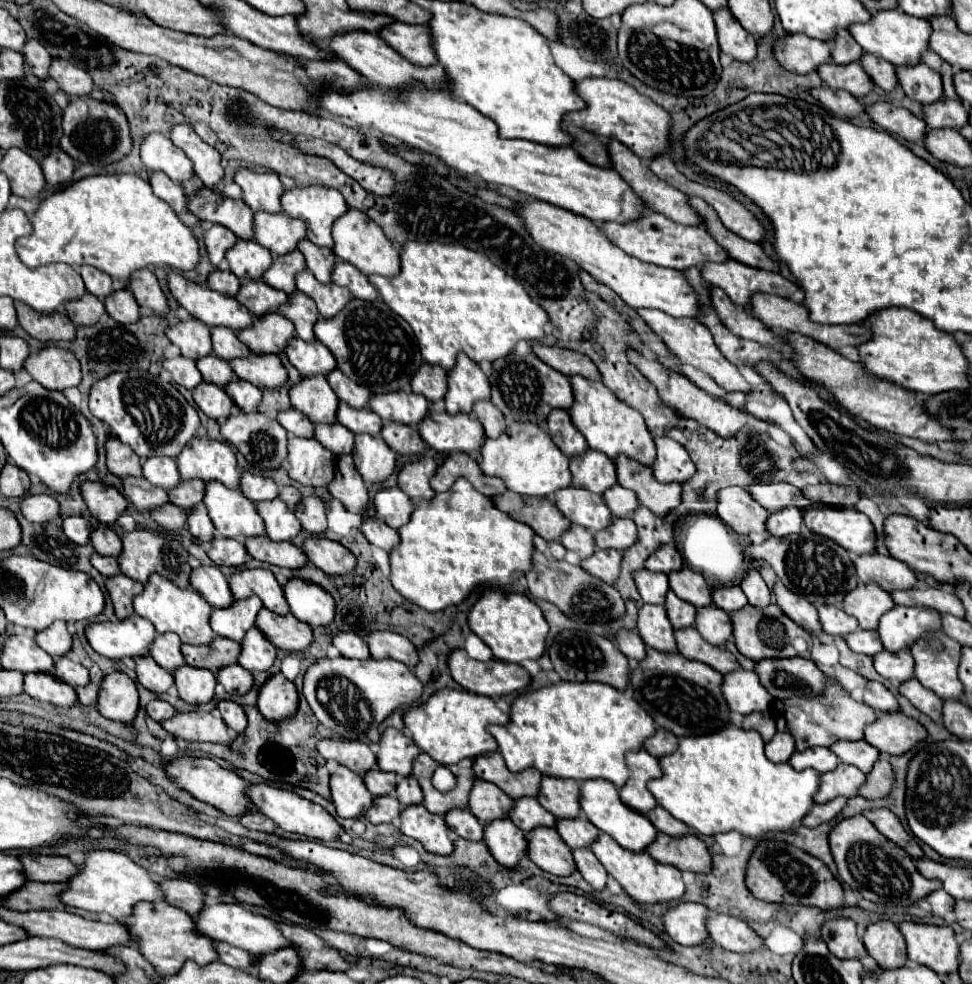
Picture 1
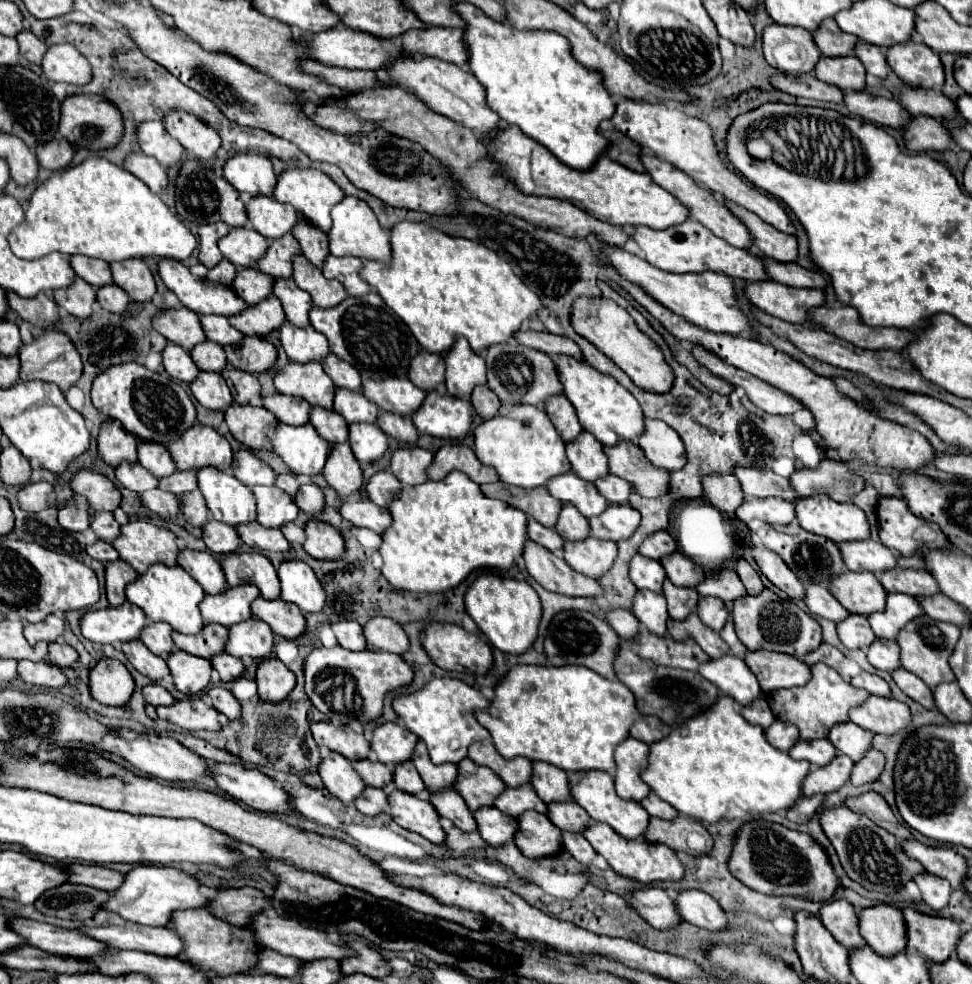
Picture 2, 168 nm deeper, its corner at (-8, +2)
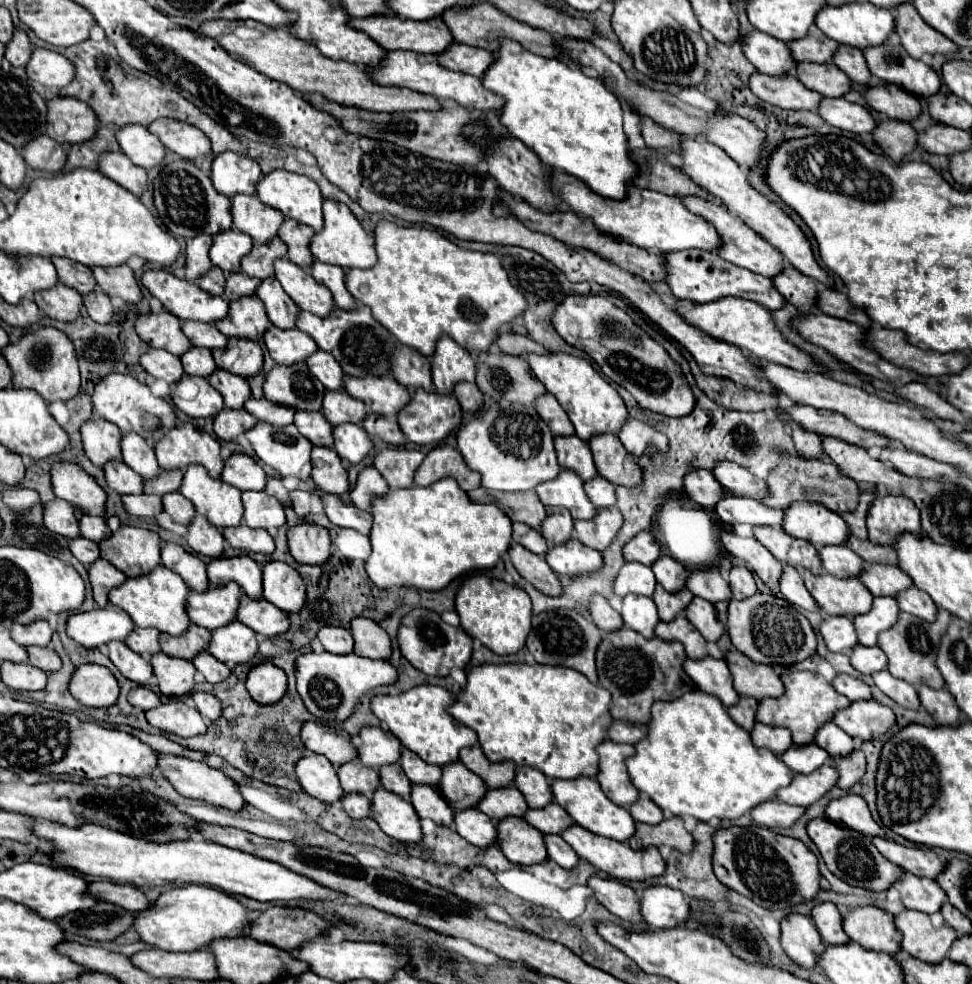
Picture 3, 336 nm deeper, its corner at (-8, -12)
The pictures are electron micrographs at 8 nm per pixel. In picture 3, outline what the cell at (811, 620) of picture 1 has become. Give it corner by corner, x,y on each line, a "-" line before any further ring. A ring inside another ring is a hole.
722,532
720,540
732,556
742,558
768,588
778,592
778,574
782,574
782,564
754,536
742,538
734,532

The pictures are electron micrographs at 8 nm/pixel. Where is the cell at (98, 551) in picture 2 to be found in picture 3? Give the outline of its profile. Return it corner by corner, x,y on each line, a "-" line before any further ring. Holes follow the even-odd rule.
82,536
70,540
70,552
72,552
82,564
94,562
94,560
98,560
98,556
100,556
98,544
96,544
96,542
90,542
88,538
82,538

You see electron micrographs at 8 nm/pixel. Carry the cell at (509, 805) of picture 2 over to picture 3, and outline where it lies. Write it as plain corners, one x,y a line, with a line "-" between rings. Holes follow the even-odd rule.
514,786
488,788
478,802
478,810
484,812
492,822
498,822
506,816
522,816
526,812
526,800

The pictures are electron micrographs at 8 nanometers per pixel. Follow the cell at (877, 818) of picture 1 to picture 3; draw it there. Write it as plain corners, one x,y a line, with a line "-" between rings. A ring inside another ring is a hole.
846,794
844,798
832,800
826,808
824,808
824,816
838,824
838,826
846,826
850,830
856,830
864,836
886,836
882,826
878,826
872,816
870,810
864,802
862,796
856,794

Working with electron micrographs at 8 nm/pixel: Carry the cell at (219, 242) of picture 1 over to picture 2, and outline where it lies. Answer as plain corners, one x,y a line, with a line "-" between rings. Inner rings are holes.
216,222
216,224
208,224
208,226
200,226
198,234
200,234
200,262
206,268
214,268
220,260
222,260
222,252
218,250
218,240
224,238
230,232
228,224

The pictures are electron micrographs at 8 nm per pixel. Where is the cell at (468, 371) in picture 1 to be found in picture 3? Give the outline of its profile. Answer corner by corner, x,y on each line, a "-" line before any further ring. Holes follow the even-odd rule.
442,336
432,354
432,384
436,392
452,394
456,382
474,382
474,376
476,364
470,352
458,346
452,338

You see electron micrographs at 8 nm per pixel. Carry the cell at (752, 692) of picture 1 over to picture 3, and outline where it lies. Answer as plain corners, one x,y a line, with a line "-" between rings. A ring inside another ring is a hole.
706,656
706,658
700,658
700,660
686,658
684,672
692,678
692,682
700,690
704,690
704,692
720,698
720,702
726,708
730,708
730,706
734,706
734,702
738,702
740,696
732,688
730,670
728,670
728,666
726,666
724,660
712,658
712,656

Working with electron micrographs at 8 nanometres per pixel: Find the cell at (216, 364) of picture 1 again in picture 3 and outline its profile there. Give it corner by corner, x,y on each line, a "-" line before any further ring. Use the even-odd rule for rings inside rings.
190,348
188,352
184,352
180,356
182,368
186,374
194,374
194,376
210,376
216,368
212,352
208,348

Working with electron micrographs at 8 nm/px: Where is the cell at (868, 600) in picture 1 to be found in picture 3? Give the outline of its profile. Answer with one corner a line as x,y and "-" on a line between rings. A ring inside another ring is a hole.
804,570
804,586
828,616
854,616
870,610
872,594
858,578
834,578
832,574
812,574

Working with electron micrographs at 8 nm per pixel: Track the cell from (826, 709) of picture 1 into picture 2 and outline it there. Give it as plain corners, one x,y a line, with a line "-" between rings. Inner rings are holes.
812,664
812,680
804,684
802,688
788,688
788,690
774,690
768,694
770,708
774,716
782,722
794,724
800,730
802,740
818,740
828,738
830,730
836,724
842,724
850,720
850,710
864,704
870,694
862,692
860,688
852,686
848,680
844,680
834,668
826,664

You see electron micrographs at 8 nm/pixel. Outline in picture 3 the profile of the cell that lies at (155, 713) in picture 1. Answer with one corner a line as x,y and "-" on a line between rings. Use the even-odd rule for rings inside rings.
136,686
134,690
128,692
128,702
132,706
138,706
142,710
150,710
154,706
160,706
160,698
146,686

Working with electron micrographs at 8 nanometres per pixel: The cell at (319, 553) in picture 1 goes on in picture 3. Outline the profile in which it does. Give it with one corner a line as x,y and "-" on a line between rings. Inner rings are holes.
296,524
288,528
288,548
296,562
320,566
330,558
330,536
328,530
316,524

